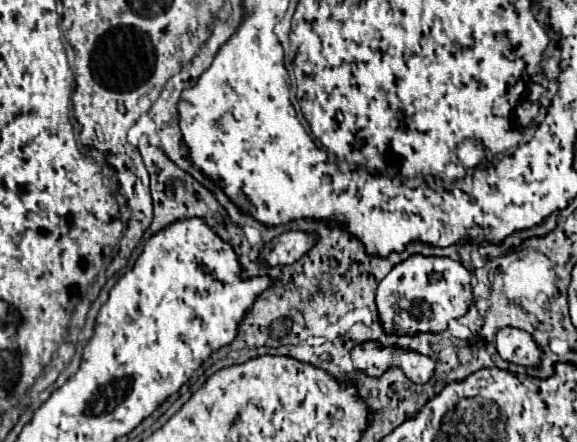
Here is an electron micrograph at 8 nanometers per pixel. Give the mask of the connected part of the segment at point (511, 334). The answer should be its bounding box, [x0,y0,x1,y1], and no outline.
[496,327,544,369]

